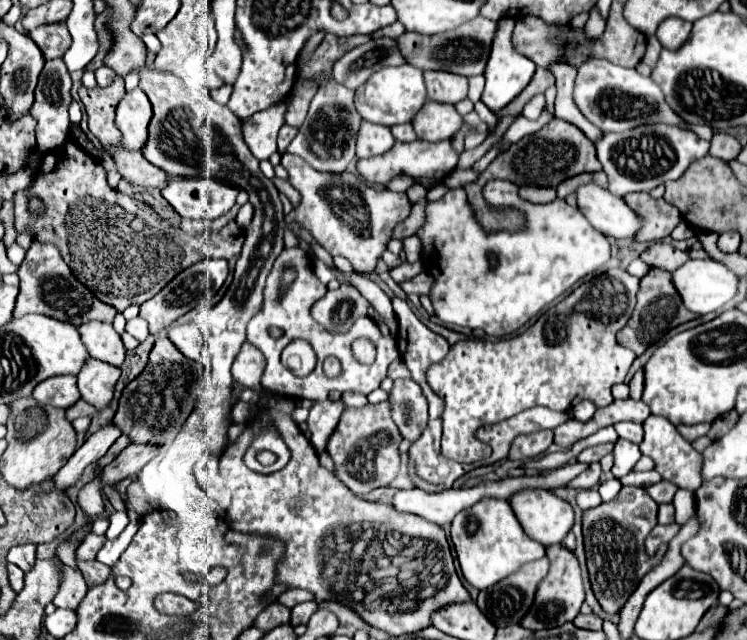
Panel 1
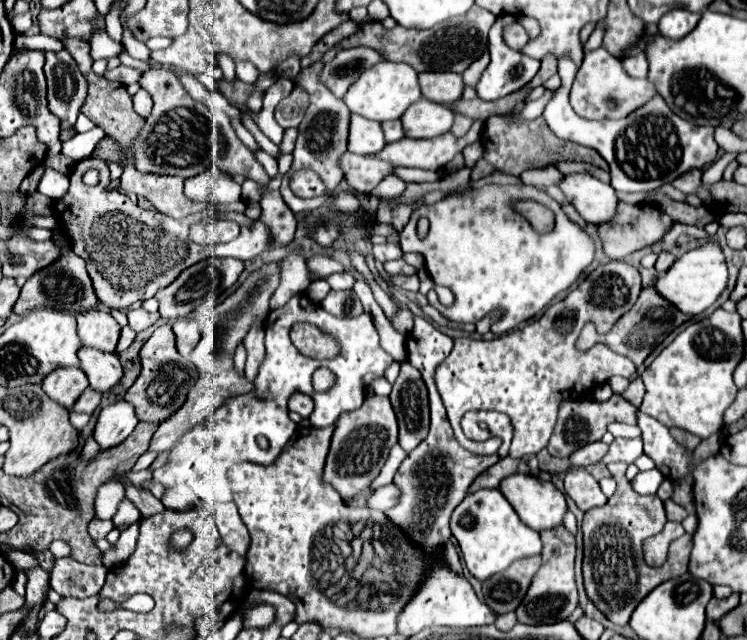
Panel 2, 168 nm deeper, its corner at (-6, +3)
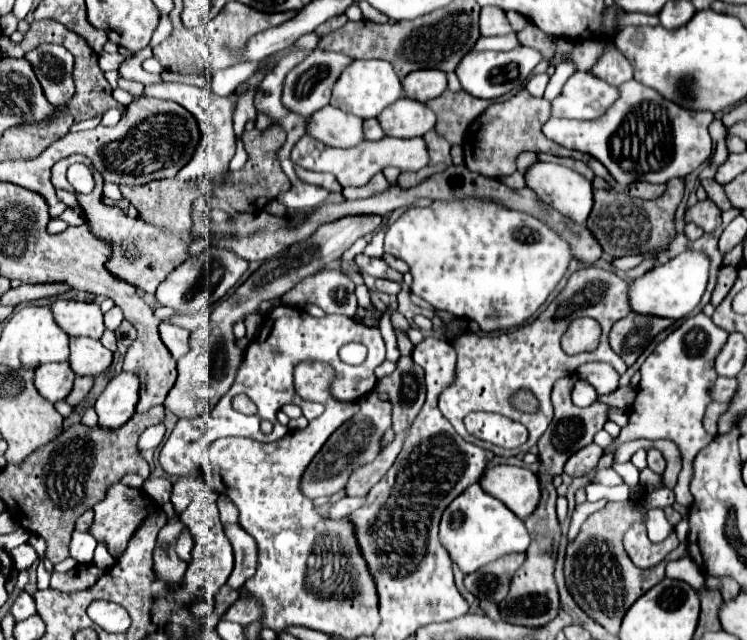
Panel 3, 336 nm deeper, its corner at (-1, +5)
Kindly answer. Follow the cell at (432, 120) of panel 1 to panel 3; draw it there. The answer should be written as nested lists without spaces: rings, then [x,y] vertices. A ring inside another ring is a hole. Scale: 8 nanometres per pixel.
[[[401,97],[383,109],[377,121],[389,137],[421,137],[435,127],[435,113],[425,103]]]

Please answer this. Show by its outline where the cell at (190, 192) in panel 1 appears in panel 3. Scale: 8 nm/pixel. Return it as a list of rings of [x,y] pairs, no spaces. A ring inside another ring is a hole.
[[[267,63],[263,67],[259,67],[245,83],[241,83],[237,87],[237,91],[229,97],[219,97],[215,93],[209,91],[209,87],[199,89],[199,87],[191,87],[191,85],[183,85],[183,83],[159,83],[159,85],[147,85],[145,87],[145,95],[149,97],[157,97],[157,99],[169,99],[179,103],[181,107],[185,107],[199,123],[199,129],[203,133],[203,139],[199,141],[197,151],[193,153],[191,161],[177,173],[177,179],[197,179],[207,175],[215,185],[219,185],[219,177],[223,177],[223,173],[227,171],[227,163],[231,161],[231,157],[235,155],[235,133],[233,133],[233,111],[239,99],[239,93],[251,87],[259,87],[259,83],[263,81],[263,77],[275,69],[275,63]]]

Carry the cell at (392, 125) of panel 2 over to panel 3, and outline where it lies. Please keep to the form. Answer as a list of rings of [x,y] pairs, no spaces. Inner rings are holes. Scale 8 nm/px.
[[[365,119],[365,121],[363,121],[363,135],[365,135],[365,139],[369,139],[369,141],[383,139],[383,129],[379,127],[379,123],[377,123],[375,119]]]

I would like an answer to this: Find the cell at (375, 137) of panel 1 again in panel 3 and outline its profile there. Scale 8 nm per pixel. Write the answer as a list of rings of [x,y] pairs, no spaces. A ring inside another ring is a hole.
[[[327,105],[311,115],[311,121],[307,121],[307,133],[329,147],[351,147],[363,139],[361,123],[359,117]]]

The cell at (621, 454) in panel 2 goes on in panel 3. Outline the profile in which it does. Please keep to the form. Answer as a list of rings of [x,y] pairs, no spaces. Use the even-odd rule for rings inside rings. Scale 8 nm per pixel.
[[[703,313],[693,315],[681,323],[665,341],[661,341],[655,351],[641,365],[641,383],[638,384],[635,401],[629,411],[629,423],[621,429],[615,445],[625,441],[633,441],[639,437],[647,439],[669,439],[679,447],[683,459],[683,471],[679,473],[679,481],[675,487],[677,503],[689,507],[693,503],[693,495],[689,491],[689,483],[693,477],[693,459],[695,455],[713,439],[703,429],[703,413],[711,403],[709,389],[717,379],[715,373],[715,353],[727,341],[727,333],[717,325],[711,325],[711,319]]]

